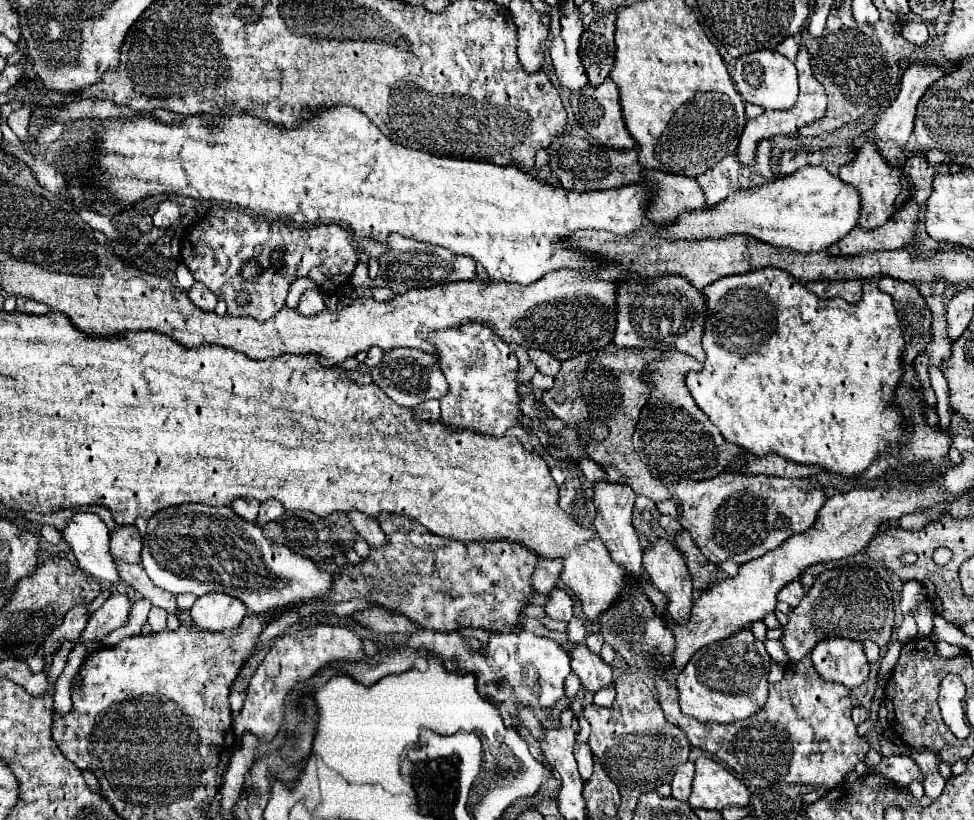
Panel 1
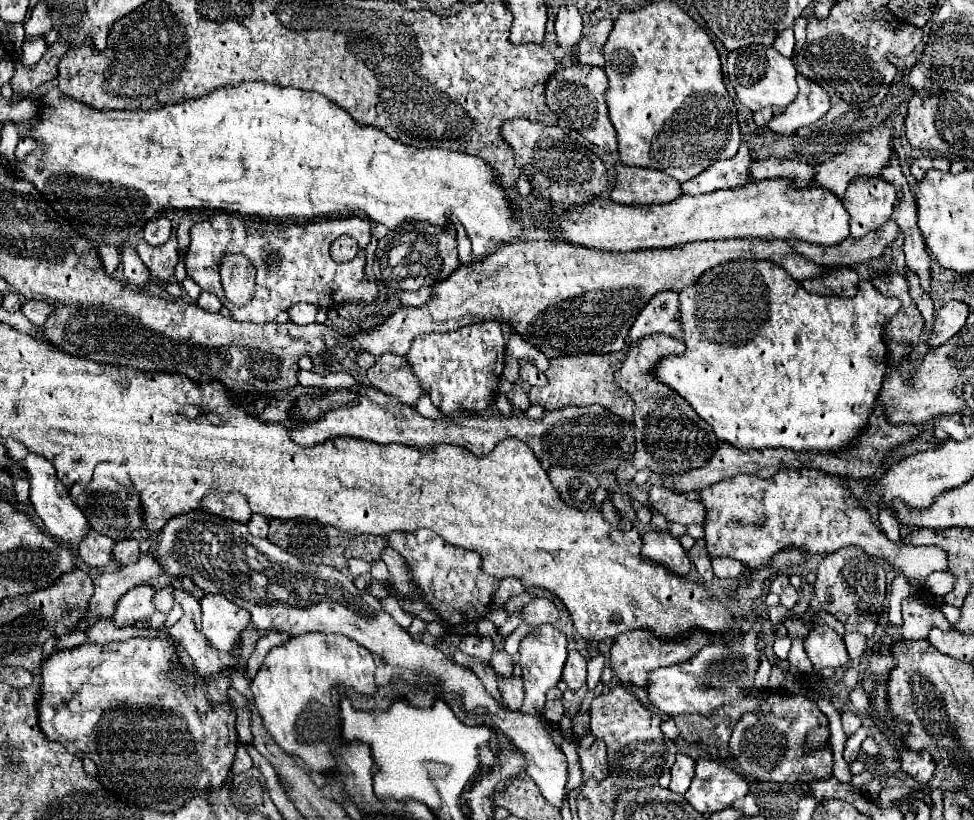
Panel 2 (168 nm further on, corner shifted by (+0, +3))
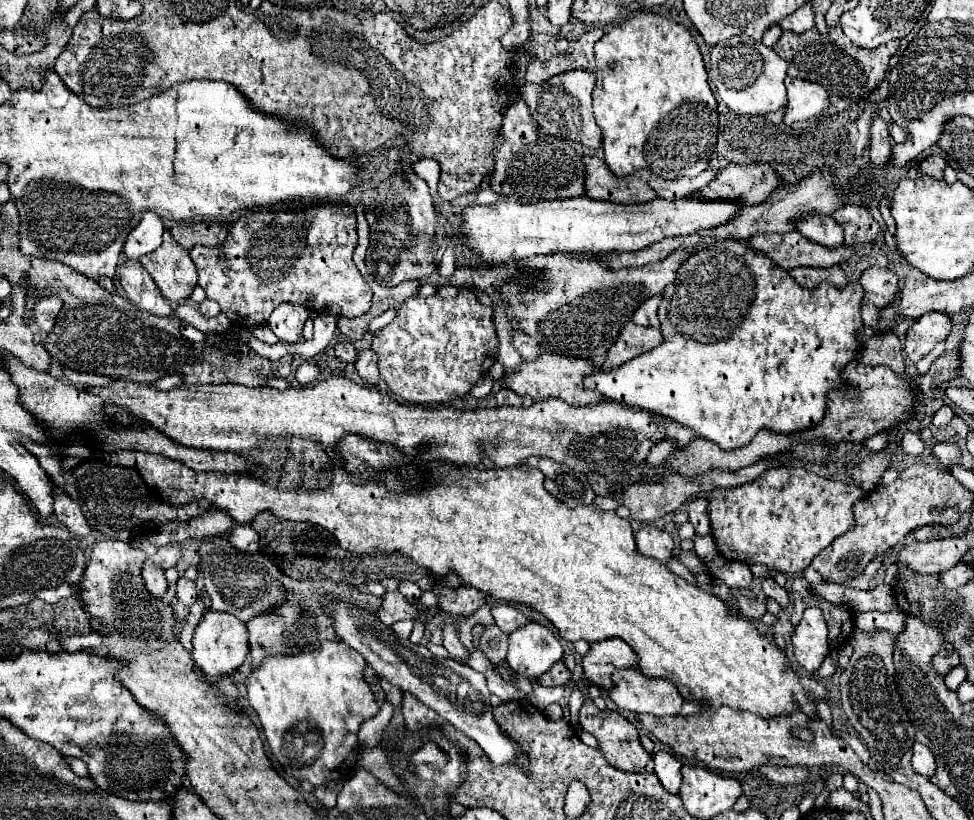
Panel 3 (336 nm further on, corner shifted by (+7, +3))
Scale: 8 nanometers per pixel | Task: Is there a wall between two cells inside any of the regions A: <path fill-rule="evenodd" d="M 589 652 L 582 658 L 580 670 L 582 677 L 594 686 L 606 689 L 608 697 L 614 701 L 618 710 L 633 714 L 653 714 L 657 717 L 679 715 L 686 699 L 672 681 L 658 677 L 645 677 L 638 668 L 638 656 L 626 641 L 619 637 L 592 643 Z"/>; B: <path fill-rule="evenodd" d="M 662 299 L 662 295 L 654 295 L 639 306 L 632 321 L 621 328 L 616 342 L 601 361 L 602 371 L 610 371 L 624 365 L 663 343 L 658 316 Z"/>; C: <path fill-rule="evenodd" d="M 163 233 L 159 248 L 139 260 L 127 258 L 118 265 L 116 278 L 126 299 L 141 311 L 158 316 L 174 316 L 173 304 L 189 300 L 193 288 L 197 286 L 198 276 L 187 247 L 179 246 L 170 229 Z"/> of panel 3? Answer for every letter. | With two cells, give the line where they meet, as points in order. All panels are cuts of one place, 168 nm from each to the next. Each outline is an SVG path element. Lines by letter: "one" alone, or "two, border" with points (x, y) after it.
A: two, border (637, 668), (617, 668), (611, 674), (613, 685), (607, 690)
B: two, border (631, 321), (645, 325), (659, 328)
C: two, border (139, 260), (140, 265), (152, 278), (160, 293), (173, 303)

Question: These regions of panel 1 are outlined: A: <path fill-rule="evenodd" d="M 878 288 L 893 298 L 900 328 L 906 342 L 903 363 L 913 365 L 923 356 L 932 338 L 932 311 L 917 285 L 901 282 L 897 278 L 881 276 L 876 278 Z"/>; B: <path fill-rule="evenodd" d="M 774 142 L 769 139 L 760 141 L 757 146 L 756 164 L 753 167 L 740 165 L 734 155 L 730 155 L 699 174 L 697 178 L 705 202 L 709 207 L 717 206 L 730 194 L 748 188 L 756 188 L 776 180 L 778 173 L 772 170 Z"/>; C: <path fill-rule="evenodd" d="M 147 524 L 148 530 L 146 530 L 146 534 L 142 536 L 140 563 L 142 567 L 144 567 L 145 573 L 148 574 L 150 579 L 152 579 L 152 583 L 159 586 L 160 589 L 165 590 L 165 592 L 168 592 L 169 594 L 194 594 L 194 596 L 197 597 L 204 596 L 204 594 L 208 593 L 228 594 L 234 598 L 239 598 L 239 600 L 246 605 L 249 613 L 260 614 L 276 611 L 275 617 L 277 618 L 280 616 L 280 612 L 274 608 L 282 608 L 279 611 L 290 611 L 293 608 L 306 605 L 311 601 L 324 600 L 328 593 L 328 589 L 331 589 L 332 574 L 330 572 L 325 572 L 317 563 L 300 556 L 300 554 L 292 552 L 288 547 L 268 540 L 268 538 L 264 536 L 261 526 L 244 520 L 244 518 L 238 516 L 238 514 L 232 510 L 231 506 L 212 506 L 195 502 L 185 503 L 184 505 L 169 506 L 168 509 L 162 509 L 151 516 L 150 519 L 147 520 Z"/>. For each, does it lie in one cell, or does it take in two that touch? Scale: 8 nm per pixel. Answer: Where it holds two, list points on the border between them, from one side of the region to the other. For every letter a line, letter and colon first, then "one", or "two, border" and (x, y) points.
A: one
B: one
C: one

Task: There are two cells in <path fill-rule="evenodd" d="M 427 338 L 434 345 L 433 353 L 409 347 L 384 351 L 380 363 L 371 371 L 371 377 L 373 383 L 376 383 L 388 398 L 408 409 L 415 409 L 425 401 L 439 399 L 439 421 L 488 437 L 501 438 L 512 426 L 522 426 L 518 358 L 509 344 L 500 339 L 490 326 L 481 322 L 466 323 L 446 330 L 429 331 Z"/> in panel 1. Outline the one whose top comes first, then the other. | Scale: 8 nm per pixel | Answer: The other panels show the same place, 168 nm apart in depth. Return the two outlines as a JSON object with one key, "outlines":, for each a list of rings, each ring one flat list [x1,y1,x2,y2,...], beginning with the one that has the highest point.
{"outlines":[[[473,322,458,327,429,331,441,373,449,384,448,393,439,399,439,421,463,430,501,438,512,426,522,426,522,396,519,394,519,363,509,344,487,324]],[[400,347,384,351,380,363,373,368,371,375,373,383,376,383,388,398,408,409,415,409,425,401,443,398,449,390,437,355,420,349]]]}

